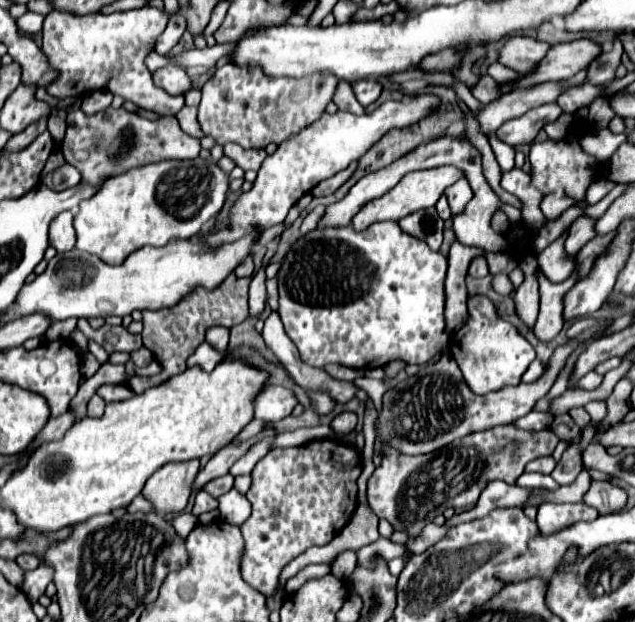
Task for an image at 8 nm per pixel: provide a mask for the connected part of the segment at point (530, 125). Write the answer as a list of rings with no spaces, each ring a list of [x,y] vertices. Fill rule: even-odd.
[[[557,102],[551,104],[543,104],[537,108],[531,108],[529,112],[525,112],[519,118],[513,118],[509,122],[505,122],[495,136],[509,144],[509,146],[519,146],[519,144],[531,144],[533,138],[537,136],[537,132],[547,124],[557,120],[563,114],[563,110],[559,108]]]

